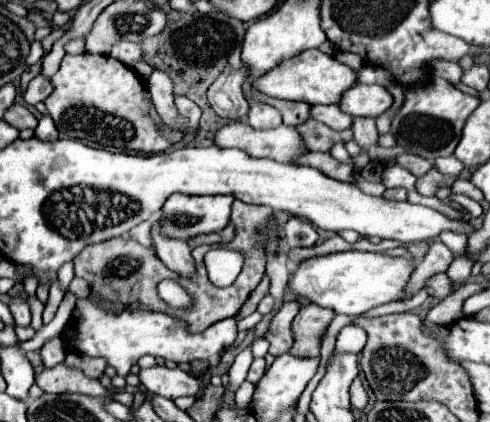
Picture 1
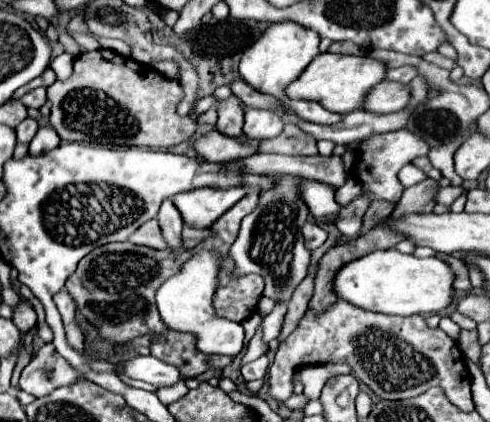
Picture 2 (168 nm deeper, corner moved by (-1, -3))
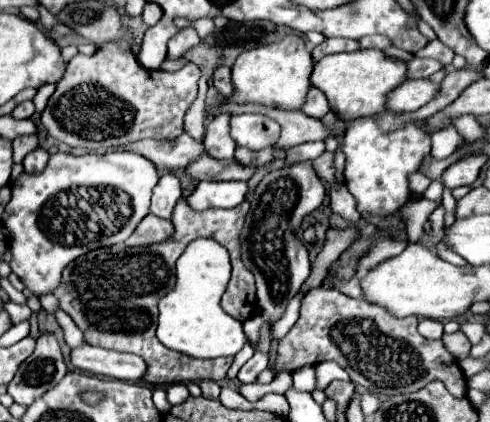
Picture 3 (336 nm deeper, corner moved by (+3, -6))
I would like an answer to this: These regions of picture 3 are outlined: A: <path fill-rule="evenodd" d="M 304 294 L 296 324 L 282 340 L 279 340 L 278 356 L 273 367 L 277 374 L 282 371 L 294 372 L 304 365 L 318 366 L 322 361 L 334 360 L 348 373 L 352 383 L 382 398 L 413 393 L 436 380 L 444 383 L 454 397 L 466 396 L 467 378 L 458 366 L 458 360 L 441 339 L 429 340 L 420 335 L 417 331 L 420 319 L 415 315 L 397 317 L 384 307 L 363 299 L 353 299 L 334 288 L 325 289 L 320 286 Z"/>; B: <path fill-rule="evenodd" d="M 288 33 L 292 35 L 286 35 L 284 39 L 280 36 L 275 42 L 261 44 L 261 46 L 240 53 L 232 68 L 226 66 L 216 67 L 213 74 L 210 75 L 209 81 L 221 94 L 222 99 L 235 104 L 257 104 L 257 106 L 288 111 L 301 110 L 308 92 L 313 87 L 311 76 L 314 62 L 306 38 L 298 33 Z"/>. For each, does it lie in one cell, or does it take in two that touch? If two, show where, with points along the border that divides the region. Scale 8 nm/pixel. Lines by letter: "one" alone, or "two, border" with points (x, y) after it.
A: one
B: two, border (231, 68), (230, 82), (232, 90), (224, 99)

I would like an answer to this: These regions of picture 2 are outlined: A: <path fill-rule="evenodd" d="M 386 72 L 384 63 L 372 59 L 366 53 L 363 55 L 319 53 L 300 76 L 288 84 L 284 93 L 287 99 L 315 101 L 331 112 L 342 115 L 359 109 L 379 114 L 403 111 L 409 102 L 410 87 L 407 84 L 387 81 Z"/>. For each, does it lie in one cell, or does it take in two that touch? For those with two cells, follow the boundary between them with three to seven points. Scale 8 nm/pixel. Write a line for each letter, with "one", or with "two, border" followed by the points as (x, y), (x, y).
A: two, border (385, 79), (376, 83), (366, 93), (362, 102), (363, 108)

